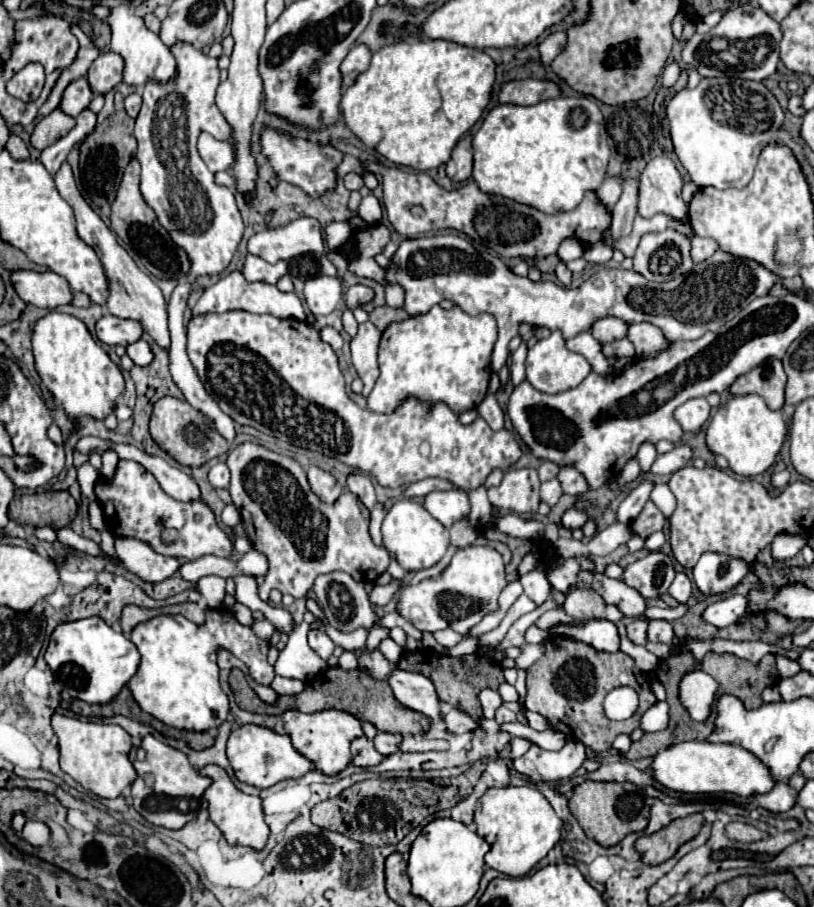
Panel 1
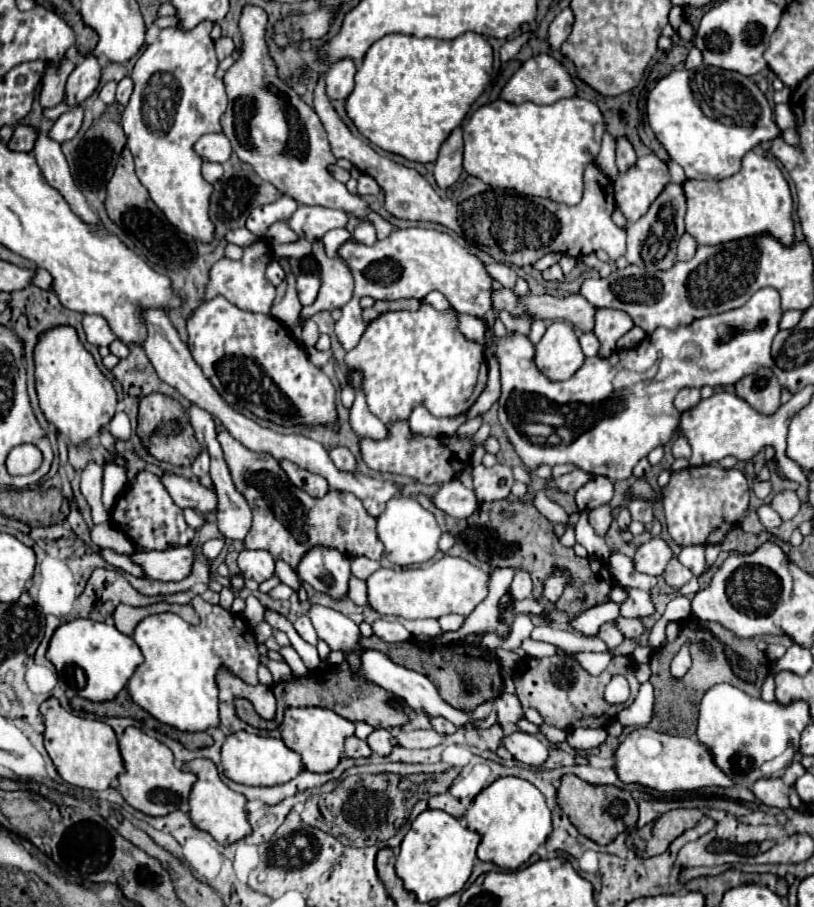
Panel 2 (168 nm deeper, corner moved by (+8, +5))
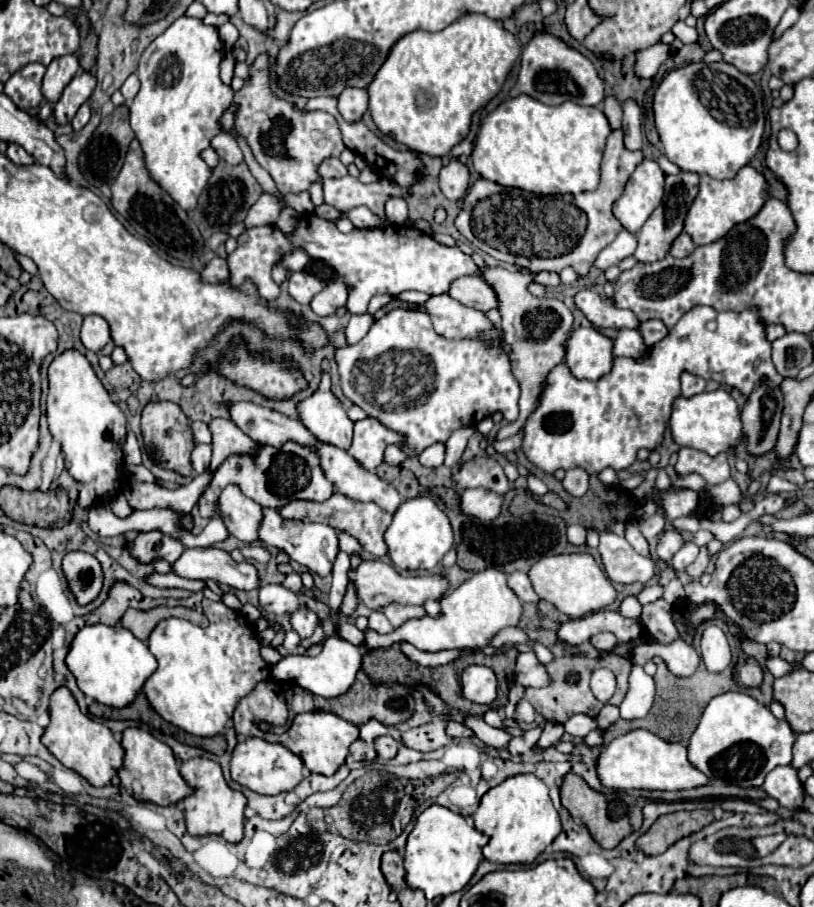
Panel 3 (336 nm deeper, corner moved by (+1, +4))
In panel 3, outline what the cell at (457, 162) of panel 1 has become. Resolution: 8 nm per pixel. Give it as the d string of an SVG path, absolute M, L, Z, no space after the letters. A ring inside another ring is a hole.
M452 159L440 171L440 189L450 201L460 201L468 189L468 167Z

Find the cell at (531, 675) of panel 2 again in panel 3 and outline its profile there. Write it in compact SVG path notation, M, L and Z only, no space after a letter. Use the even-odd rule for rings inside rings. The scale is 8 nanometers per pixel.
M578 655L576 657L558 657L556 661L552 661L548 665L548 673L552 677L550 687L544 687L544 689L532 689L530 687L530 689L526 689L526 699L534 705L534 709L546 721L566 723L576 713L584 713L584 715L596 717L598 711L602 709L602 703L590 691L590 675L592 675L592 671L596 671L600 667L608 667L618 679L616 693L610 699L612 705L618 705L624 699L626 691L628 691L628 671L632 669L632 663L628 659L624 659L624 657L618 657L618 655L606 655L602 659L588 659L588 657L578 657Z

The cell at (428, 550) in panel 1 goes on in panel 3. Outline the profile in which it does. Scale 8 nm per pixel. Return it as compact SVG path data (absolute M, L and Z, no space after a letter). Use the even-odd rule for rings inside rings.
M422 495L416 499L404 501L398 511L394 513L394 521L388 527L384 541L388 545L388 555L392 563L398 569L410 569L410 571L422 571L422 569L434 569L442 557L452 549L452 527L442 509L438 505Z

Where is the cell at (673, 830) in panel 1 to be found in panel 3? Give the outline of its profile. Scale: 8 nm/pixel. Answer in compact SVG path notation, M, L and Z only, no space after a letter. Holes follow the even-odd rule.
M708 809L676 811L670 815L662 815L652 823L652 827L642 837L638 837L636 847L642 849L646 855L660 855L678 839L700 831L712 821L714 815Z

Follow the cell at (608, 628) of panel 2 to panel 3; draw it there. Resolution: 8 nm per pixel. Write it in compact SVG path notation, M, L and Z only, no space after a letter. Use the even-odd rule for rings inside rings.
M598 633L590 639L592 647L596 647L598 651L610 651L618 645L618 639L612 635L612 633Z

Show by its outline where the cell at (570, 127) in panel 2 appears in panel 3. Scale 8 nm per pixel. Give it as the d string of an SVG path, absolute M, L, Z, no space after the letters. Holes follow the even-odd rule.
M518 95L514 99L508 99L504 103L500 103L482 123L478 135L476 135L476 143L474 143L474 151L472 151L472 165L474 169L488 181L494 181L494 183L500 183L504 187L516 187L516 189L524 189L524 191L530 191L530 193L538 193L538 195L558 195L558 193L582 193L582 191L594 191L600 183L600 161L602 161L602 153L604 153L604 147L606 147L606 139L610 135L610 125L608 125L608 119L606 115L598 109L598 107L584 107L584 105L578 105L578 103L562 103L562 105L544 105L528 95Z

